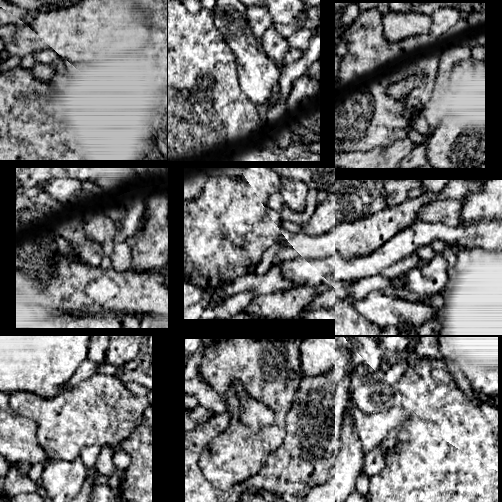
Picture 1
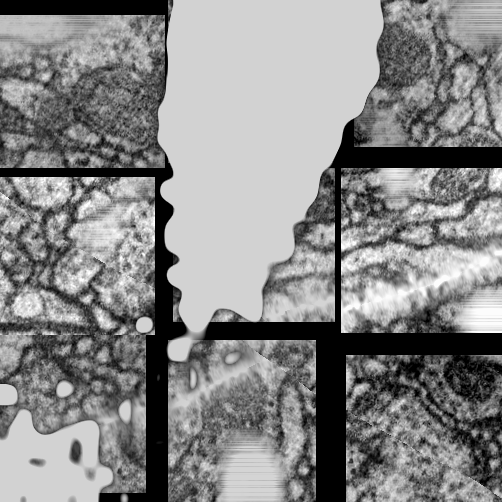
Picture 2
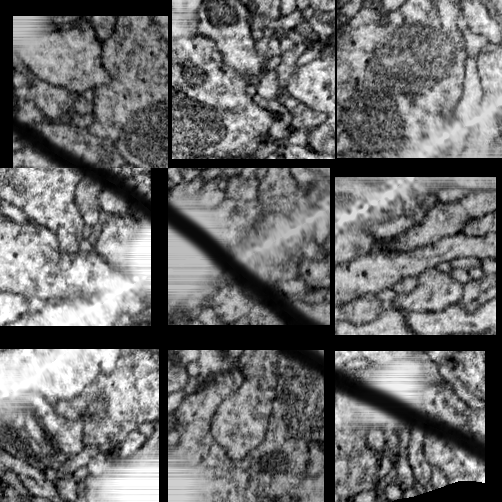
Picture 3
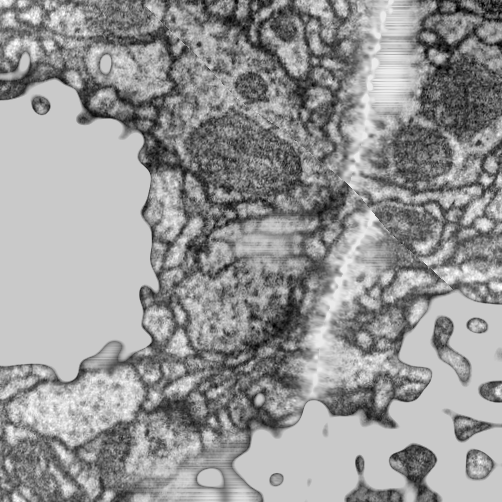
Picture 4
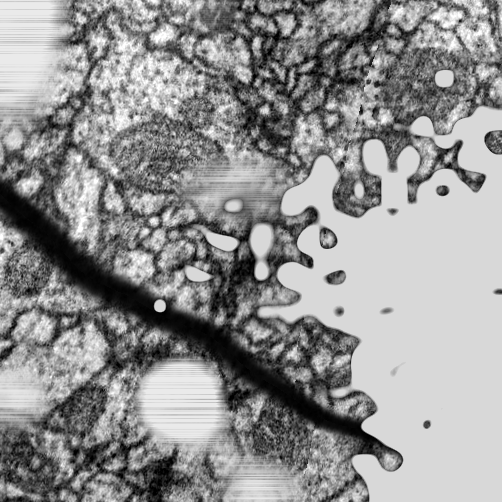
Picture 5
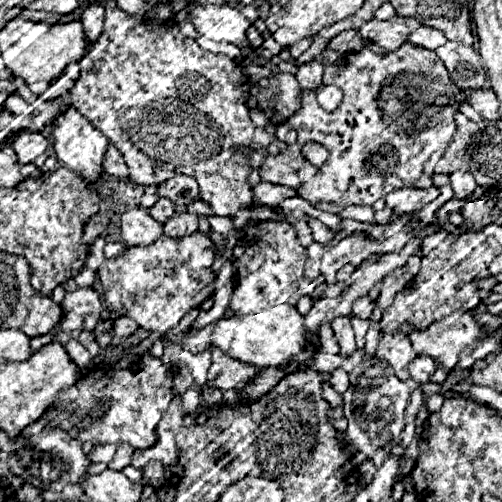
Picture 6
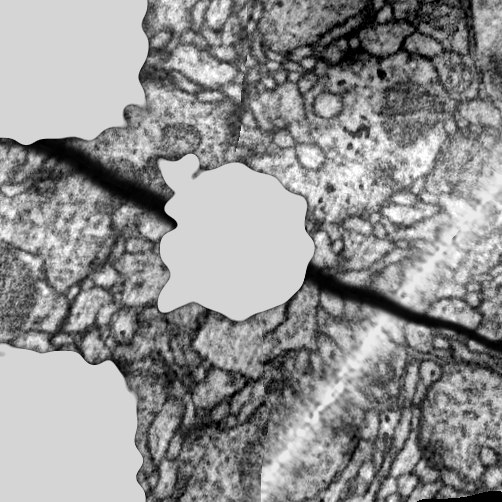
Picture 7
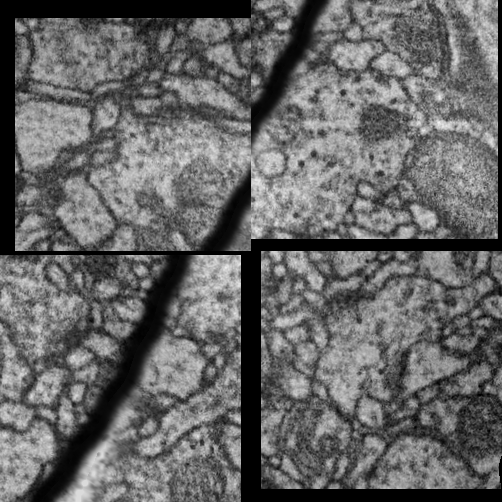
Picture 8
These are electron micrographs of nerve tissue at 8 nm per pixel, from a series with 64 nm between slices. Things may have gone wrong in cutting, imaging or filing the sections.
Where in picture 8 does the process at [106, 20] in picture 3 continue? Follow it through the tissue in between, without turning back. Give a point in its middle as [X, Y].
[106, 114]

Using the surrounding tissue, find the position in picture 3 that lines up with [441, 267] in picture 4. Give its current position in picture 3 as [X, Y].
[409, 250]

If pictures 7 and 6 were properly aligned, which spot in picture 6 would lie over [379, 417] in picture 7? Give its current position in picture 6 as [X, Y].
[376, 460]

